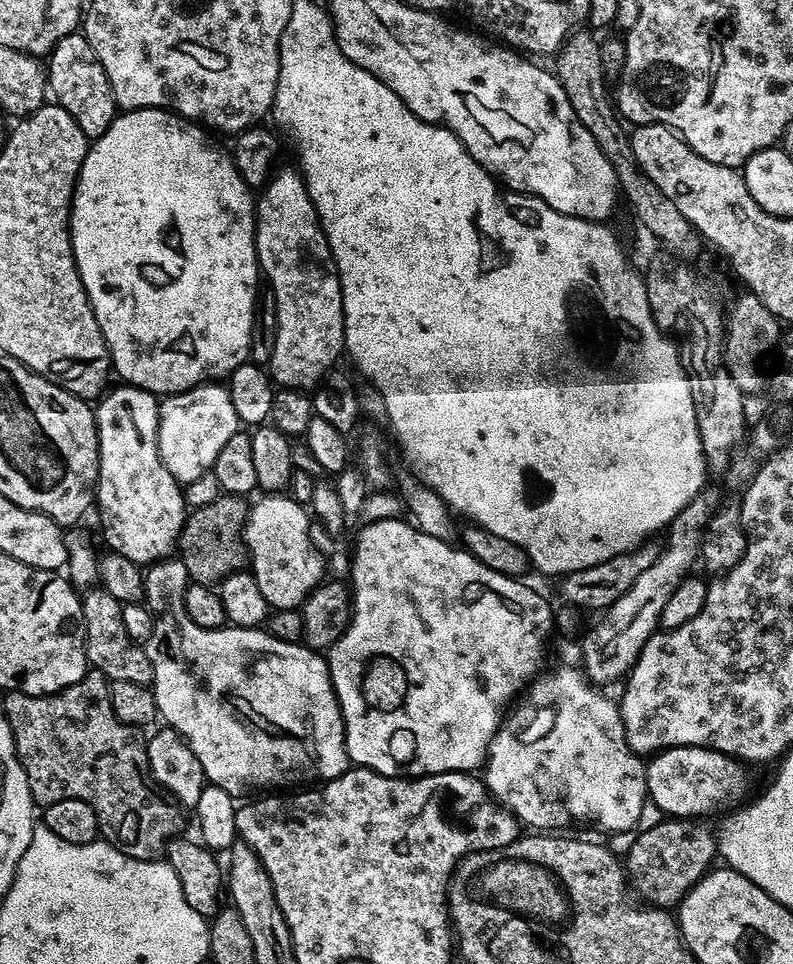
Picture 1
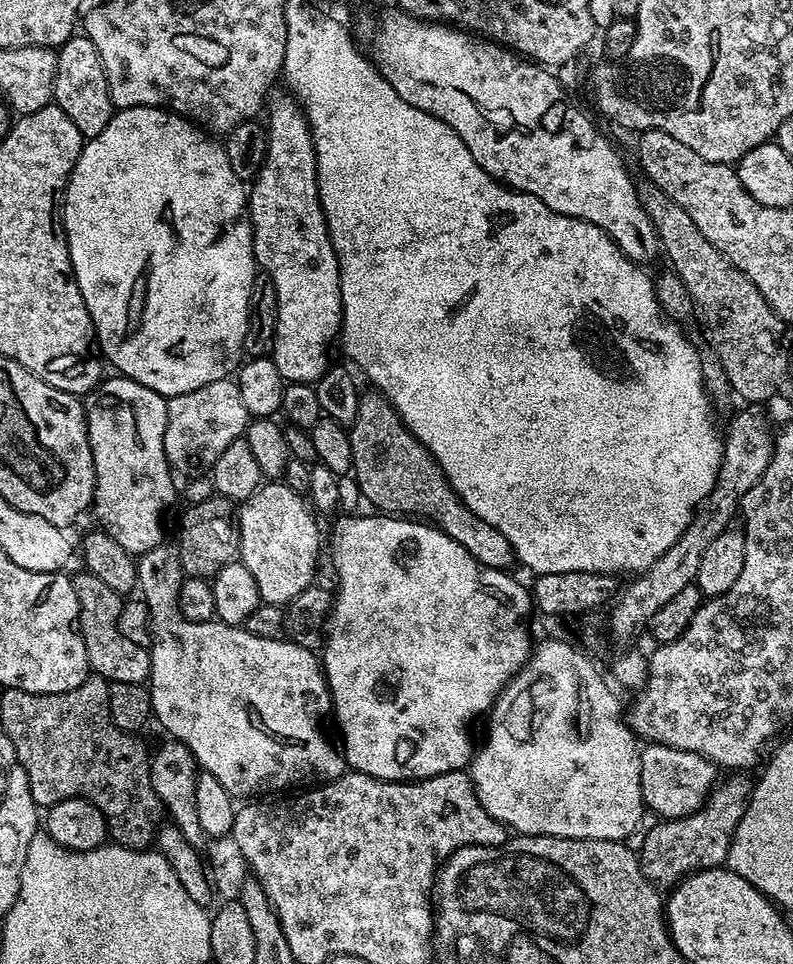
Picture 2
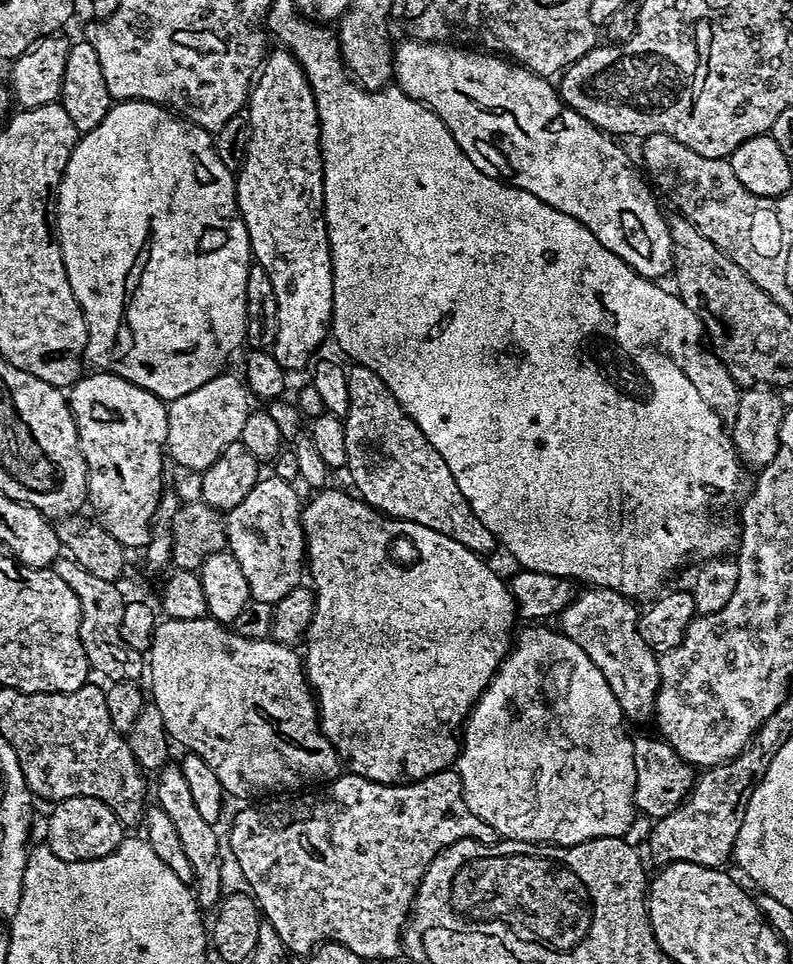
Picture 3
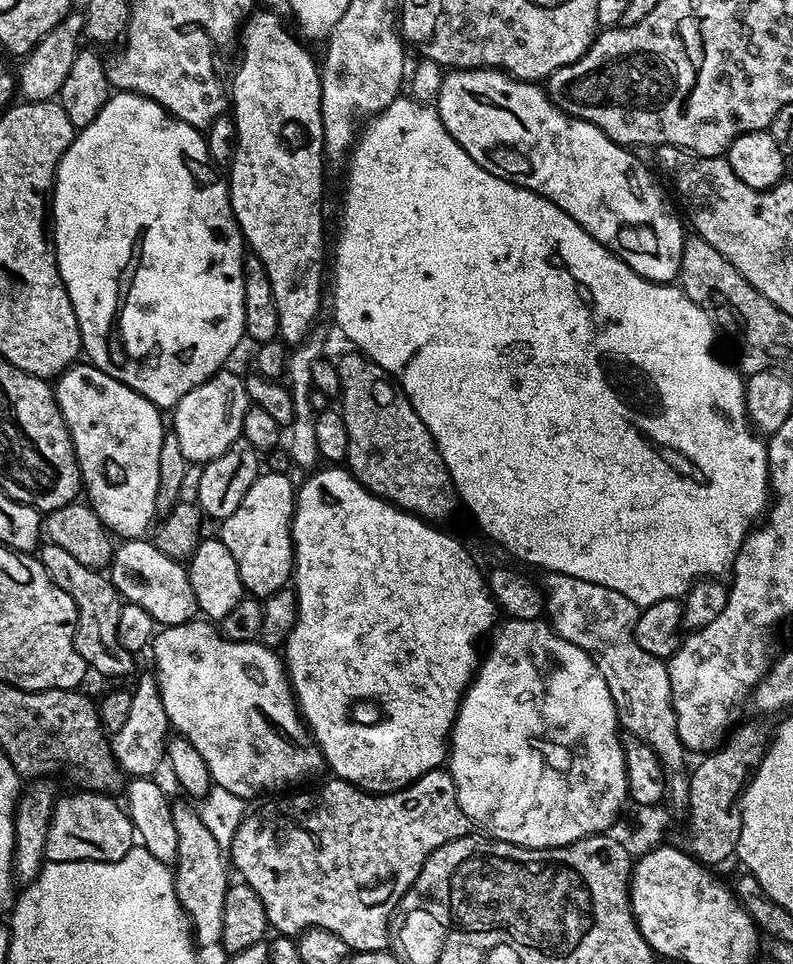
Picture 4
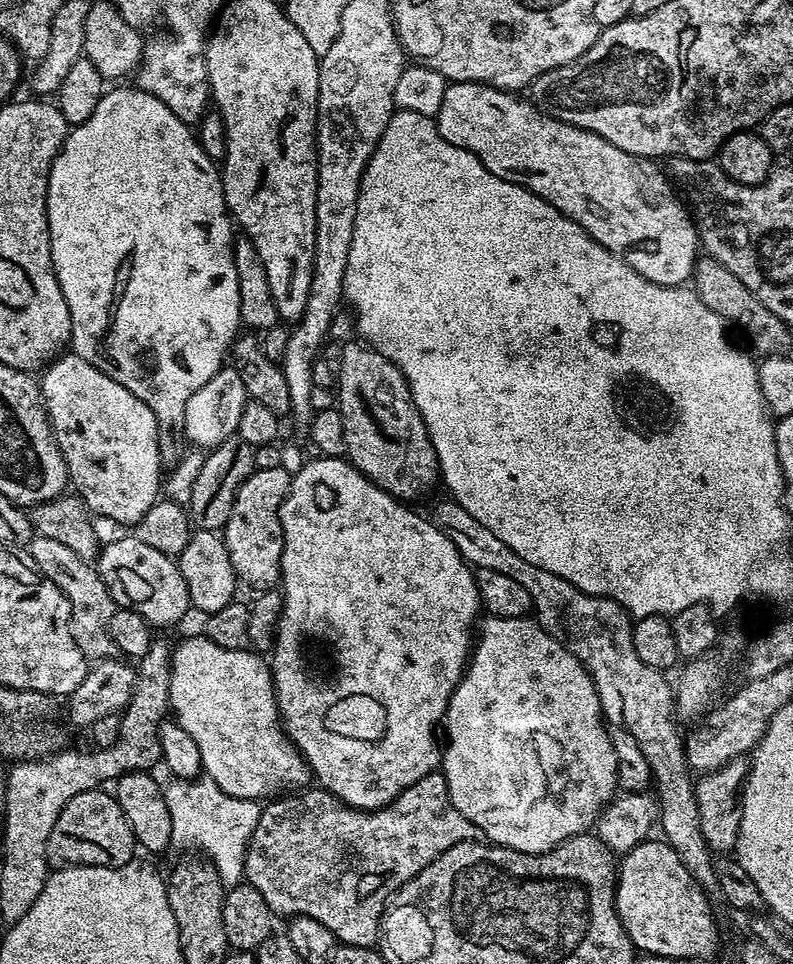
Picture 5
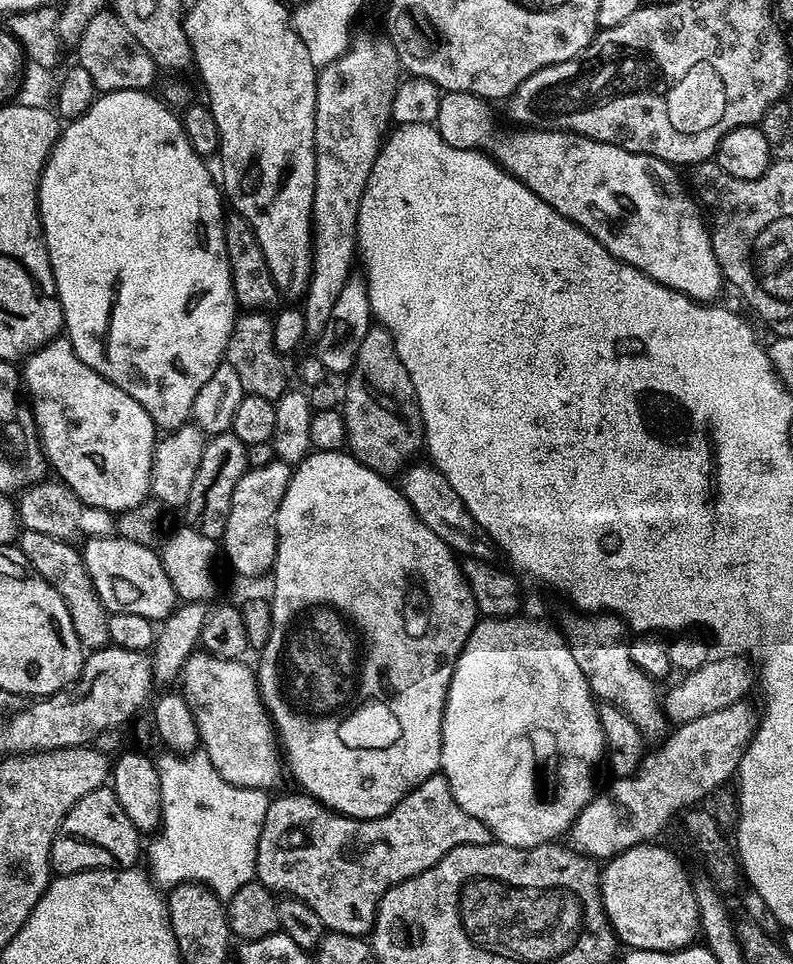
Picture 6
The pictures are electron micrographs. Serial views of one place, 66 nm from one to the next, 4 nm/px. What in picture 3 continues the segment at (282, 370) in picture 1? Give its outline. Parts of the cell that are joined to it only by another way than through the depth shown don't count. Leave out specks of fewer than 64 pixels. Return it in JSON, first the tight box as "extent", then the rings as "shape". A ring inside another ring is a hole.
{"extent":[235,47,334,370],"shape":[[[273,47],[265,56],[248,94],[246,119],[250,142],[240,171],[235,173],[236,201],[240,216],[246,222],[255,263],[270,274],[270,282],[274,282],[274,298],[278,298],[278,334],[270,351],[286,370],[307,369],[313,363],[320,343],[330,336],[334,298],[332,251],[324,221],[324,163],[320,153],[318,106],[302,66],[287,48]]]}

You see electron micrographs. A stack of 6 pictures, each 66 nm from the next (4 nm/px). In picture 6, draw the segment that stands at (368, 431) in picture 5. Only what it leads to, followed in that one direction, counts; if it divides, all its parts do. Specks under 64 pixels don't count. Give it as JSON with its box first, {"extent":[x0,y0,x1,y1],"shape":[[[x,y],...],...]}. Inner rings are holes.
{"extent":[342,326,425,478],"shape":[[[374,326],[362,338],[362,346],[358,346],[358,358],[354,366],[348,369],[342,384],[342,411],[348,435],[347,451],[356,457],[359,464],[365,464],[370,470],[388,478],[392,471],[403,469],[407,456],[425,447],[424,423],[420,417],[420,408],[416,405],[414,386],[410,382],[410,374],[406,374],[406,366],[398,358],[398,350],[394,346],[394,338],[382,326]]]}

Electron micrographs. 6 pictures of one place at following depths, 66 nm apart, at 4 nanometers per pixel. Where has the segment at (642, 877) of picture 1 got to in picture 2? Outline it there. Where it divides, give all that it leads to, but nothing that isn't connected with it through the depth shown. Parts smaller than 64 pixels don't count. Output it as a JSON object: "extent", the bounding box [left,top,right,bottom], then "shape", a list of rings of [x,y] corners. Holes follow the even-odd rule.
{"extent":[638,774,754,886],"shape":[[[728,774],[708,794],[708,799],[694,814],[677,820],[661,819],[643,833],[644,841],[638,847],[642,874],[657,886],[675,885],[686,876],[705,868],[719,868],[728,859],[728,843],[732,841],[738,822],[748,805],[754,787],[748,774]]]}

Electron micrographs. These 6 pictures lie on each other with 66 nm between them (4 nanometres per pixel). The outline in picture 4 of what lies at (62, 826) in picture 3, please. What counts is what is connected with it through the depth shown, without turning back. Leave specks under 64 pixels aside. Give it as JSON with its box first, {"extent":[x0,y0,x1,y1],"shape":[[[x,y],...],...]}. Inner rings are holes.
{"extent":[45,790,134,862],"shape":[[[72,790],[69,796],[55,801],[52,806],[52,817],[48,823],[45,861],[54,862],[118,862],[134,847],[132,819],[127,811],[111,795],[103,792]]]}

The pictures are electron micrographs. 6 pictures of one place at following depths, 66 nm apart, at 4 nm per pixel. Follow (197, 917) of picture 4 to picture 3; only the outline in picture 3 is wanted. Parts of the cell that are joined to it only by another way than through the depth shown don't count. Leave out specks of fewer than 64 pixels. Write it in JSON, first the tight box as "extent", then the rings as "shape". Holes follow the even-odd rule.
{"extent":[156,762,222,910],"shape":[[[169,762],[165,764],[156,778],[156,800],[157,807],[166,811],[177,829],[178,838],[181,839],[182,850],[190,861],[194,883],[194,895],[196,901],[203,909],[208,910],[215,907],[222,898],[220,891],[220,852],[219,852],[219,831],[216,832],[215,825],[206,822],[202,817],[191,797],[191,791],[187,787],[185,775],[182,774],[179,763]]]}

